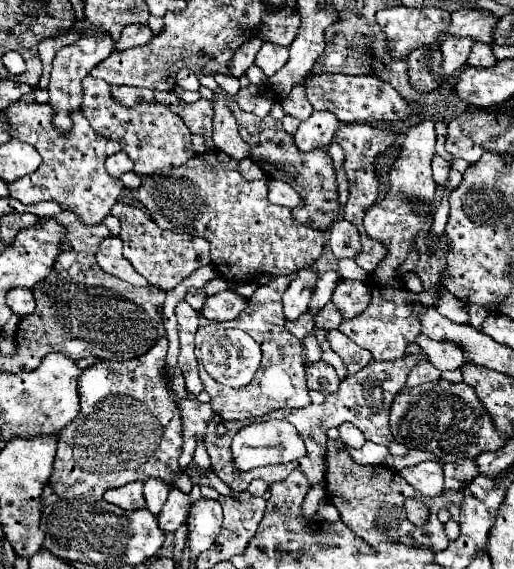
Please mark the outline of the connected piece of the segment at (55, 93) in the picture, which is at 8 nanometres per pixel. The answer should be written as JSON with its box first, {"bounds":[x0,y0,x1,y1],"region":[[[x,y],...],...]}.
{"bounds":[48,34,114,132],"region":[[[96,34],[96,36],[90,36],[90,38],[80,38],[76,40],[74,44],[70,46],[64,46],[62,50],[56,52],[56,58],[54,58],[54,66],[52,66],[52,76],[50,76],[50,86],[48,86],[48,92],[50,92],[50,106],[52,106],[52,124],[54,128],[58,128],[60,132],[70,132],[72,130],[72,112],[80,110],[80,104],[82,104],[82,78],[88,76],[88,72],[98,64],[102,62],[110,50],[114,50],[114,42],[108,34]]]}

